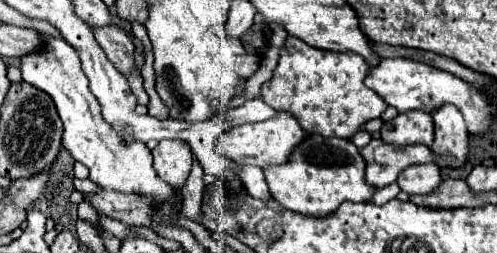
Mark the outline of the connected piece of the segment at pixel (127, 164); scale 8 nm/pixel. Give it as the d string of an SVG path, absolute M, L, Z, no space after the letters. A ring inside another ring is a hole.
M43 36L43 42L45 42L43 54L29 54L27 58L21 58L21 74L27 84L35 86L37 90L53 98L55 108L63 122L63 146L71 152L71 156L77 162L89 168L89 180L97 182L103 190L153 196L163 206L159 212L159 218L163 222L179 214L181 196L173 186L169 186L155 174L151 150L141 142L131 142L131 144L121 142L121 138L117 138L117 134L109 130L109 124L103 122L101 106L89 88L89 80L81 70L81 60L75 48L61 38ZM175 196L179 202L177 208L175 208Z

